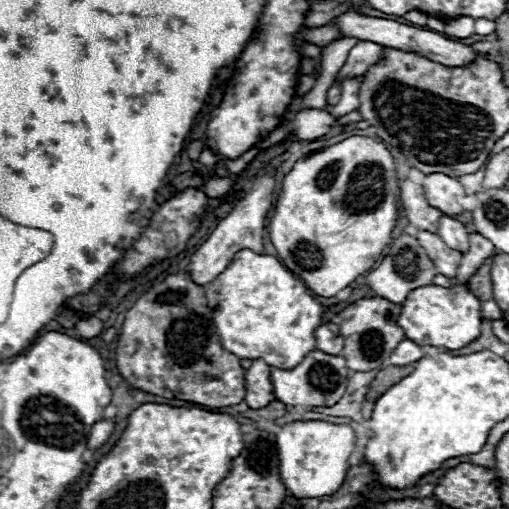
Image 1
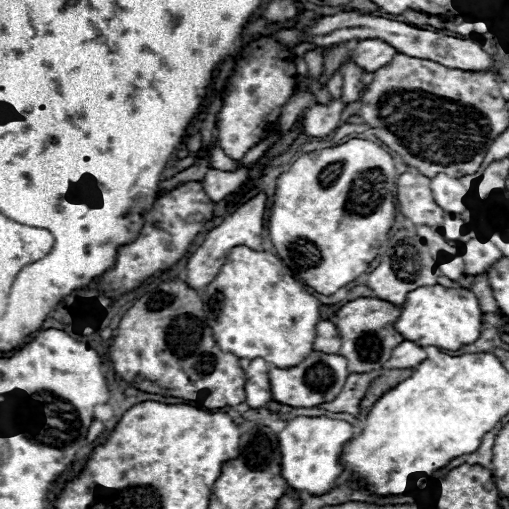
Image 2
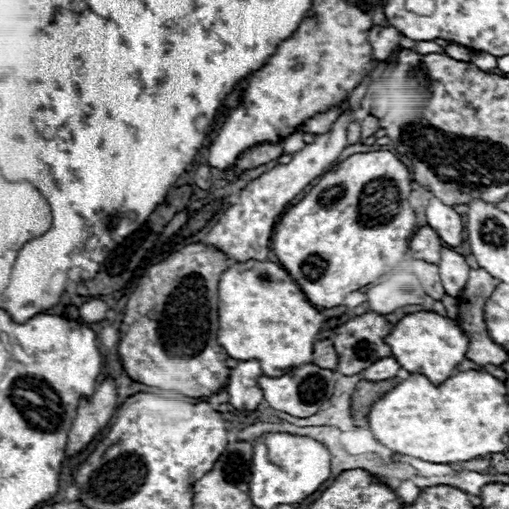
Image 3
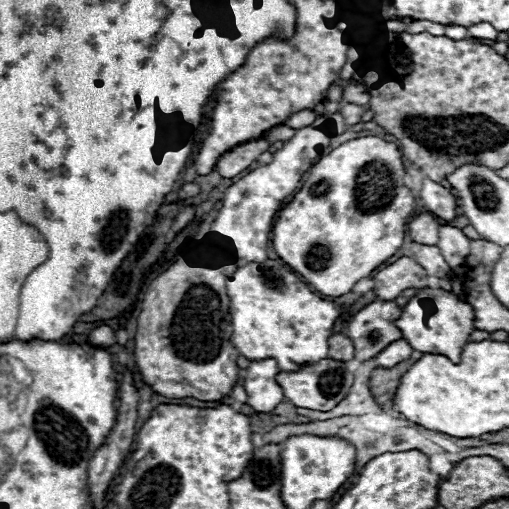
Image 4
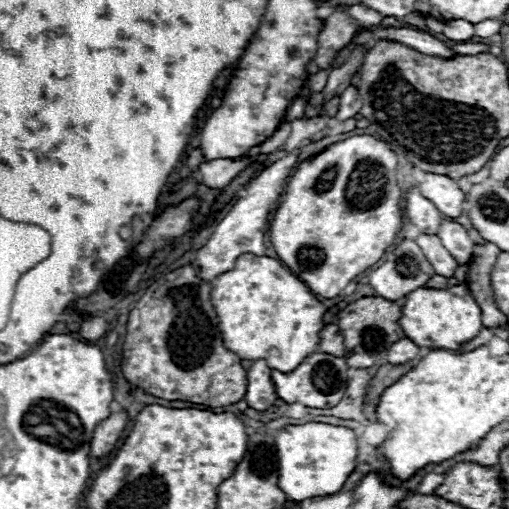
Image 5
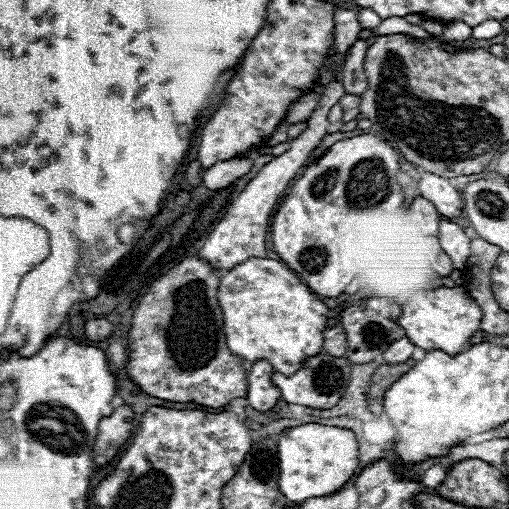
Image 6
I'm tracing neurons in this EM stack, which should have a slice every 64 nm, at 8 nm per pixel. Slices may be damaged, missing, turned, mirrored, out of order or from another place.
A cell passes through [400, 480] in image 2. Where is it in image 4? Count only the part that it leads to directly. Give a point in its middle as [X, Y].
[493, 387]

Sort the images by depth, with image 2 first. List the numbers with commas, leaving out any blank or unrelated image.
2, 1, 5, 6, 3, 4

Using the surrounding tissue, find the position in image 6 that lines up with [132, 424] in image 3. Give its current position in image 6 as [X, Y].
[156, 439]

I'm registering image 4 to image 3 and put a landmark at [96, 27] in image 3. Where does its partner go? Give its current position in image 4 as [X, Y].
[67, 50]

